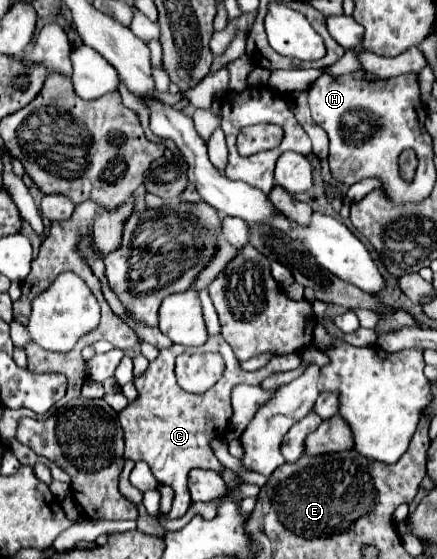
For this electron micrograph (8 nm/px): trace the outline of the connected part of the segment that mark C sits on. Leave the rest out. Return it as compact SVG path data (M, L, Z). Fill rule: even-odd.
M221 334L211 336L203 346L199 348L187 348L173 344L171 348L165 348L159 352L159 356L149 364L145 374L133 379L139 392L137 400L131 402L125 410L119 412L119 422L125 430L125 460L145 460L155 478L161 484L167 484L175 490L171 512L163 518L175 520L181 518L189 508L189 490L187 490L187 474L191 468L213 468L215 472L223 472L225 466L215 458L215 452L211 448L211 442L219 436L225 436L225 432L231 426L231 390L237 384L261 384L265 378L277 374L295 370L301 364L297 354L283 354L273 358L267 366L255 372L245 372L239 364L239 360L233 356L231 346L225 342ZM183 352L218 352L225 358L225 372L223 378L205 394L189 394L183 388L179 388L175 380L175 358Z

